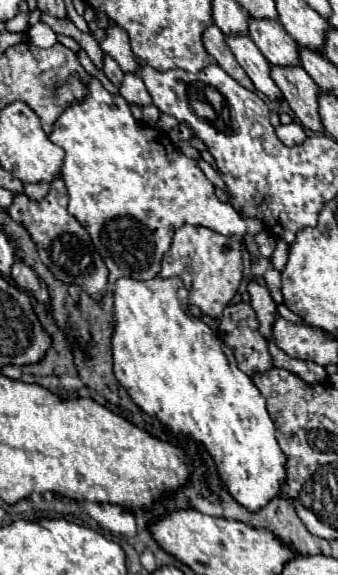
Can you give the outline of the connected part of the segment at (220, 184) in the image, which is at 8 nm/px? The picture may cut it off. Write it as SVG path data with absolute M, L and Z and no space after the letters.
M200 159L200 161L198 161L198 165L202 167L204 175L206 175L206 177L208 177L208 179L210 179L210 181L212 181L212 183L218 187L218 189L222 189L222 191L228 195L228 189L224 187L224 181L220 179L220 175L218 175L218 173L216 173L216 171L214 171L214 169L212 169L212 167L210 167L210 165L204 161L204 159Z

